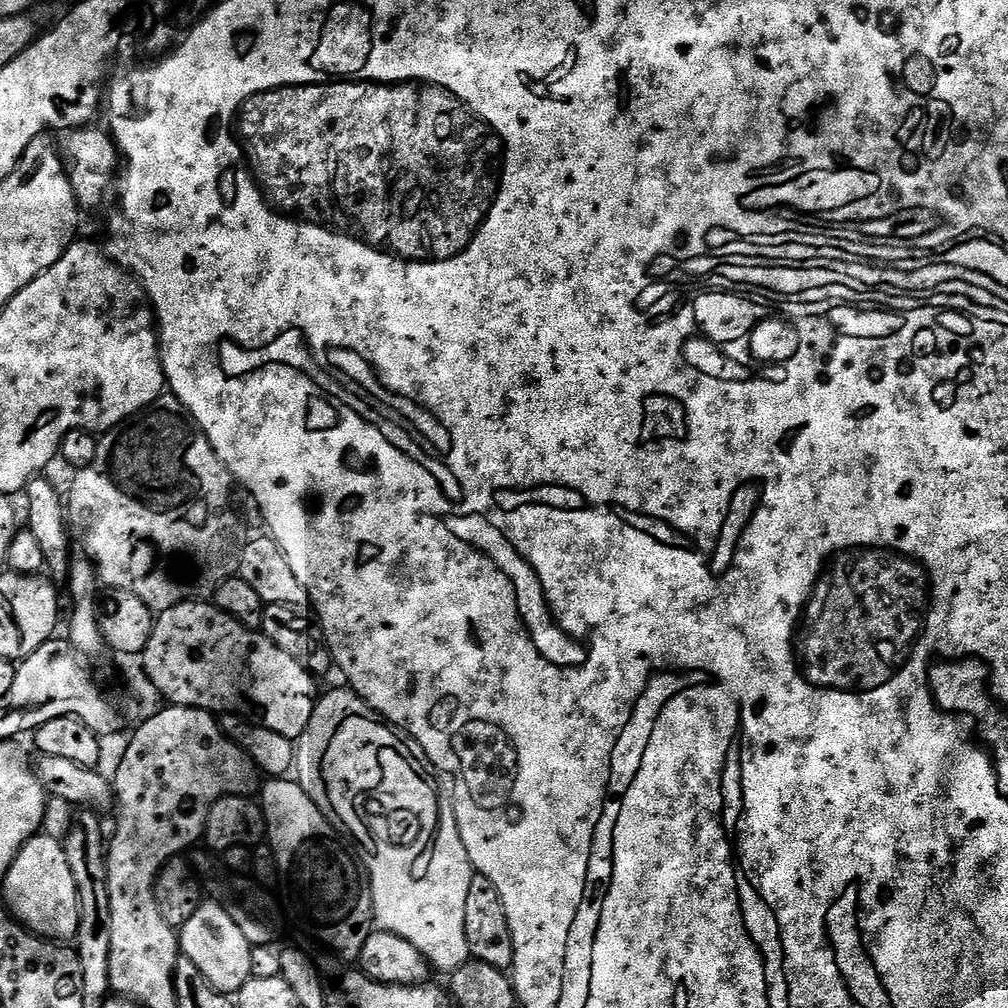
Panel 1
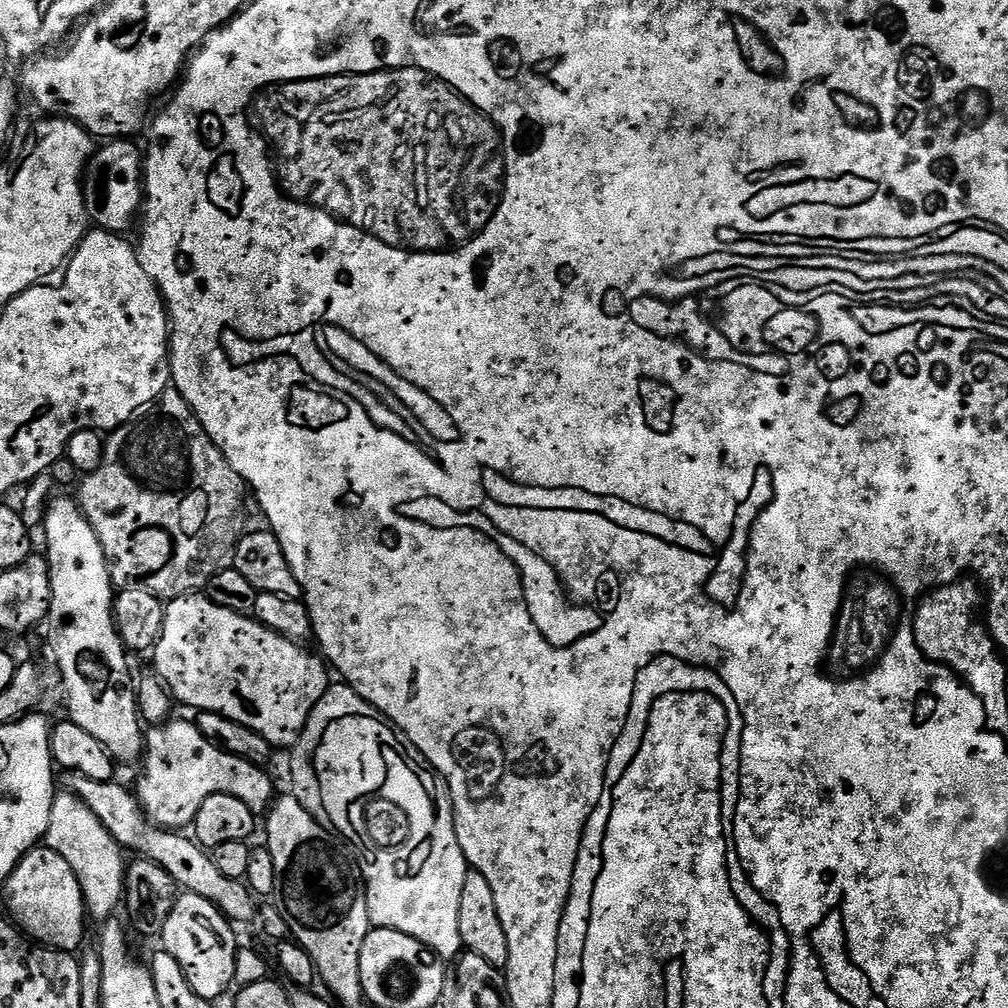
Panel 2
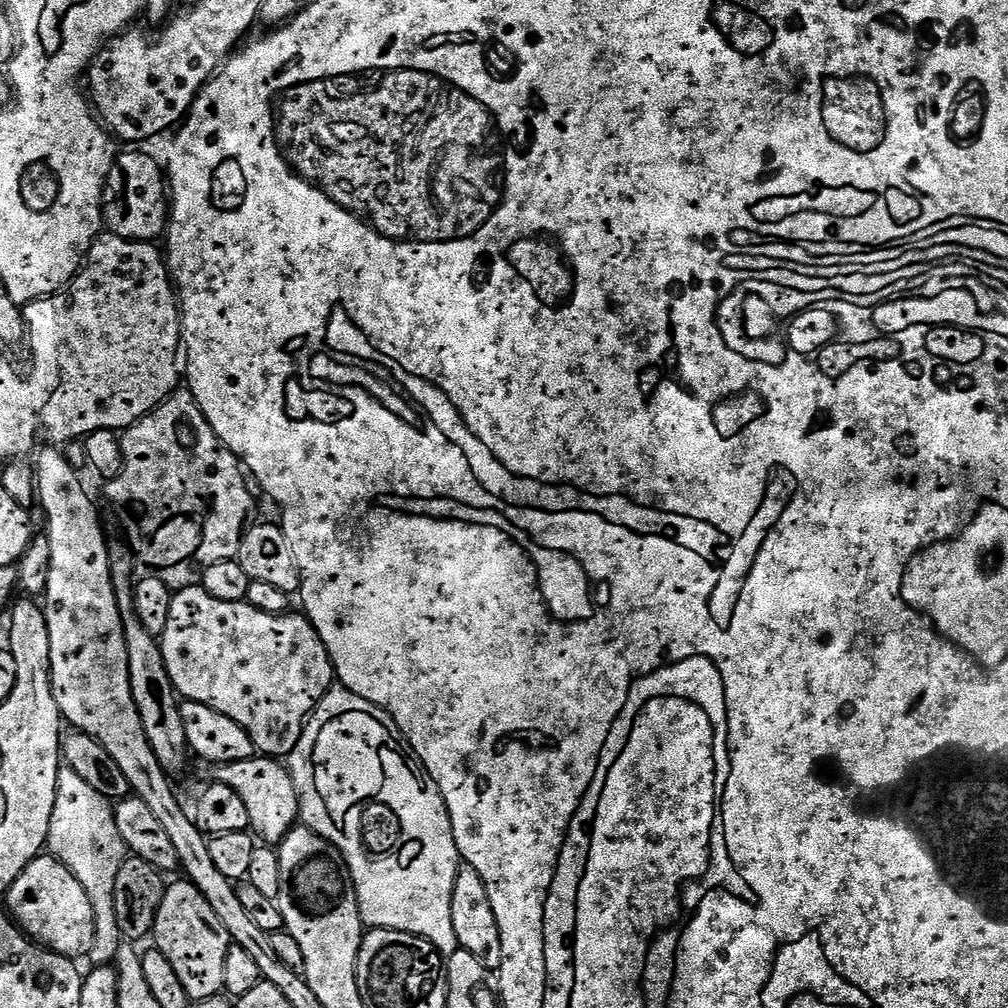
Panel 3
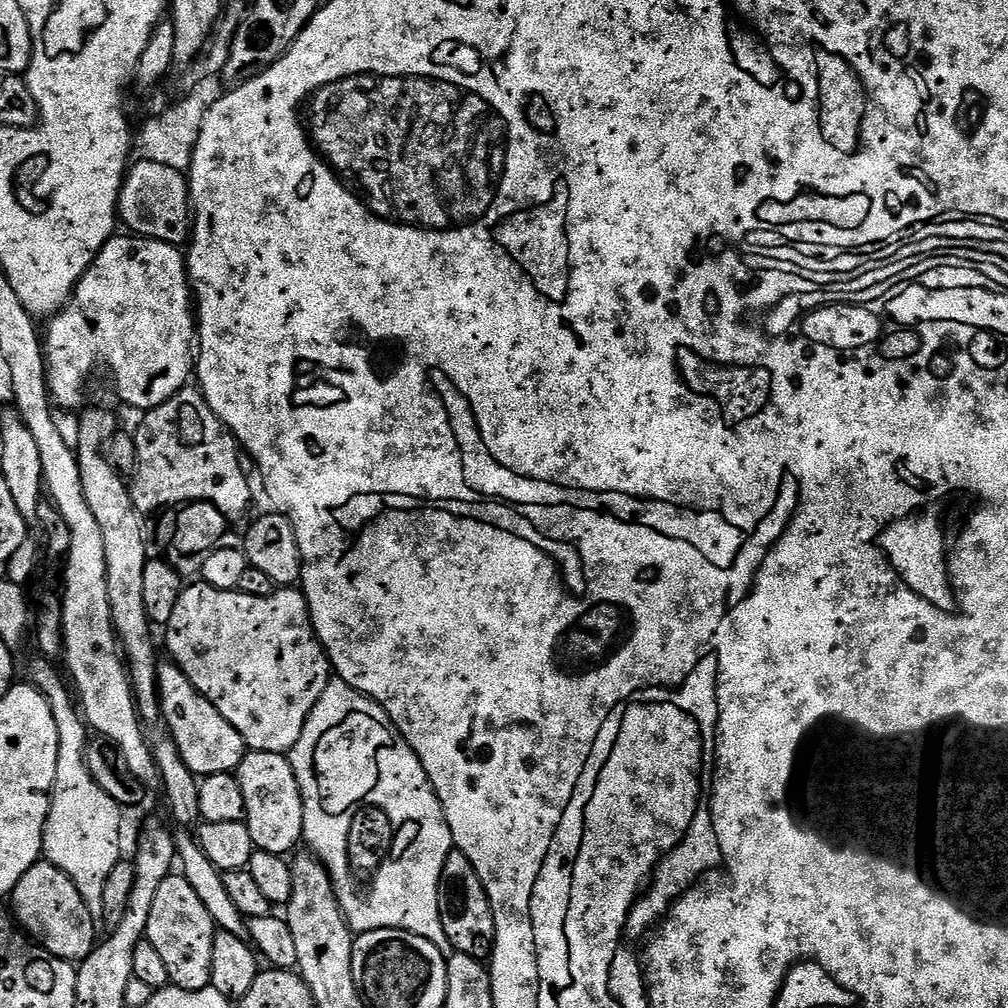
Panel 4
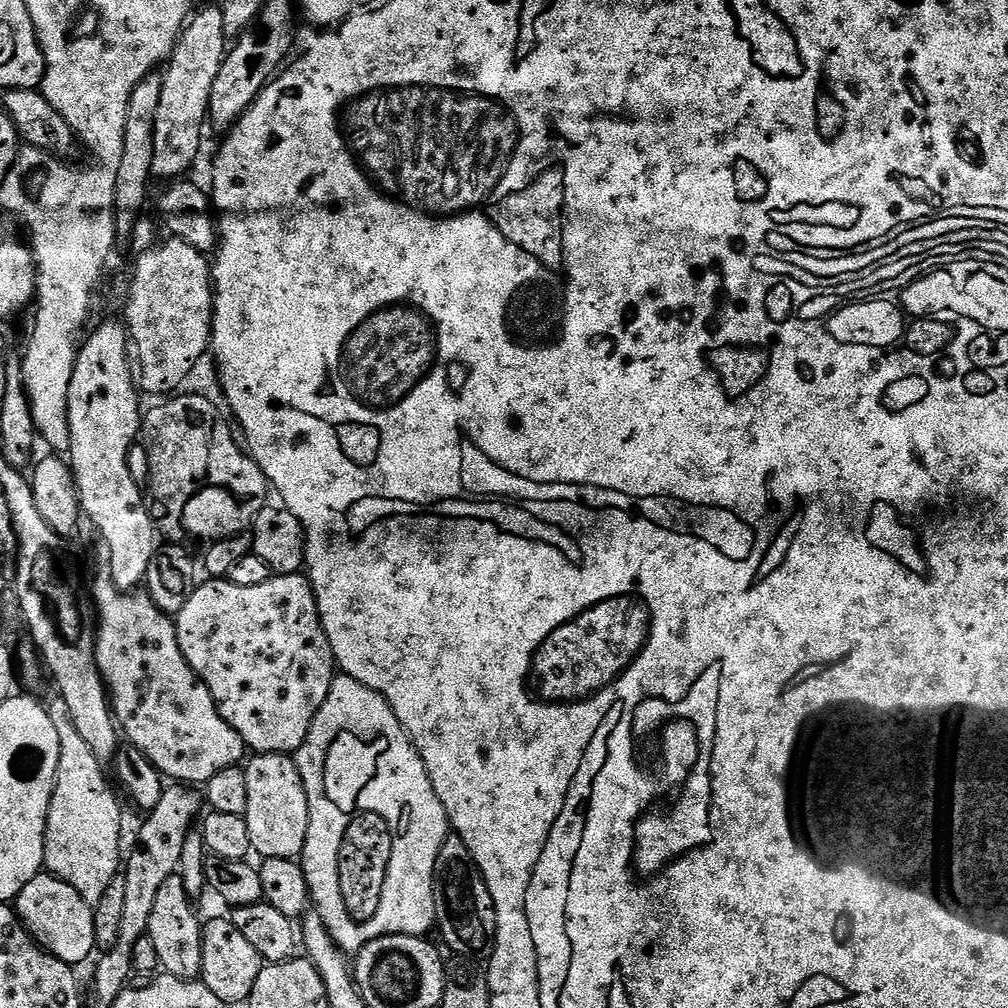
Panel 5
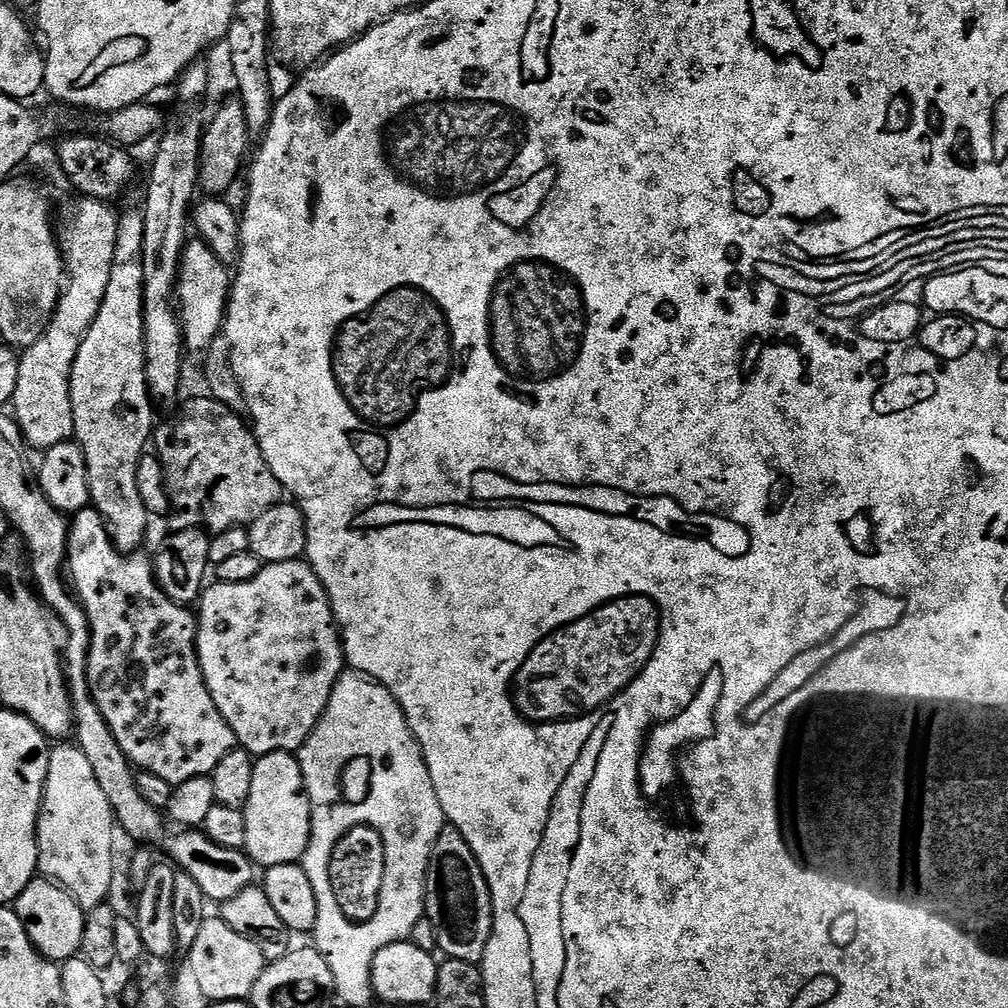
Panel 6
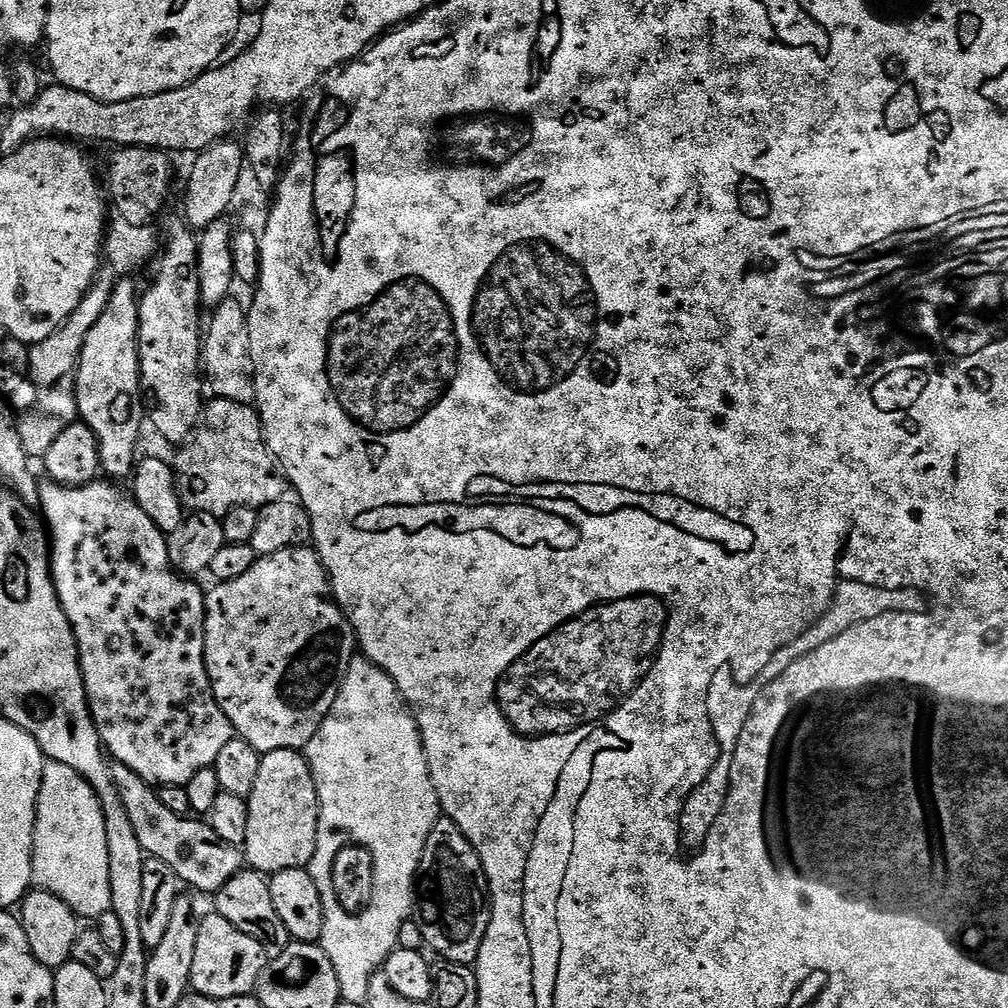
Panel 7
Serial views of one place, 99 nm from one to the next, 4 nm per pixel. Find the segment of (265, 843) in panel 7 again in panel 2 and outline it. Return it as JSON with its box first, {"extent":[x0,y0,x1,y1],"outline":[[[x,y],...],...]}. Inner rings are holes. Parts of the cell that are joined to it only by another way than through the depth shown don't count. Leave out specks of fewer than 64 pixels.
{"extent":[134,719,277,830],"outline":[[[176,719],[149,727],[146,732],[140,777],[134,783],[134,791],[149,820],[161,828],[184,830],[187,824],[195,825],[202,802],[214,794],[230,794],[246,802],[257,814],[271,809],[277,792],[261,765],[219,748],[202,734],[199,723]]]}

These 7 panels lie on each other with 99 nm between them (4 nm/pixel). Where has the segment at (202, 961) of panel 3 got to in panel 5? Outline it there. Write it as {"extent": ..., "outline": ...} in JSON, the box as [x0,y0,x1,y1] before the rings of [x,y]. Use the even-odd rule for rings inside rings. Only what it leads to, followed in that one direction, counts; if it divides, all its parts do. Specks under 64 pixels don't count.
{"extent":[148,874,202,980],"outline":[[[179,874],[166,878],[158,889],[154,910],[150,913],[148,937],[158,950],[158,962],[165,973],[184,980],[200,980],[202,970],[202,920],[192,909],[194,900],[188,896]]]}

